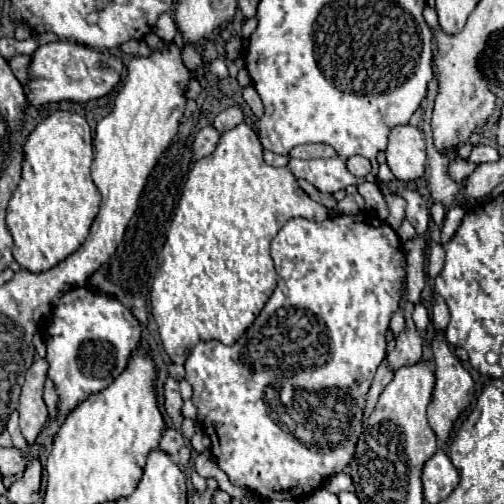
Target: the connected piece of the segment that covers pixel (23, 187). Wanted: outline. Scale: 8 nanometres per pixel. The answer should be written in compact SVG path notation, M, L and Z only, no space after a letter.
M56 110L48 118L44 118L26 138L24 144L24 160L22 160L22 176L20 182L8 202L6 224L14 238L14 260L30 270L30 272L46 272L66 256L76 252L76 248L86 240L90 224L100 206L100 192L90 178L92 166L92 132L88 122L74 114Z

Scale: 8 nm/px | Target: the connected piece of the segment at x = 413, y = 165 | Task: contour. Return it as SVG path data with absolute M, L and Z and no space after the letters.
M410 124L392 128L386 148L386 160L398 180L418 180L426 170L426 144L422 132Z

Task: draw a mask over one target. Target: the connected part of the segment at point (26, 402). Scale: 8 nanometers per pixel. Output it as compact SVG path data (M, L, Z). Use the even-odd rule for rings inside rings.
M44 358L36 360L28 368L26 382L22 386L18 414L20 414L20 432L28 444L34 444L34 440L38 438L38 434L42 432L48 420L48 410L42 400L42 386L46 380L46 370L48 370L46 360Z

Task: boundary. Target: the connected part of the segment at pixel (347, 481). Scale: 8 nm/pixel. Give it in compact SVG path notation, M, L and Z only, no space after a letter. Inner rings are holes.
M340 472L340 474L336 474L334 478L330 478L324 488L326 488L328 492L334 492L334 494L344 492L344 490L348 490L348 492L354 490L354 488L352 488L352 478L350 478L346 472Z

